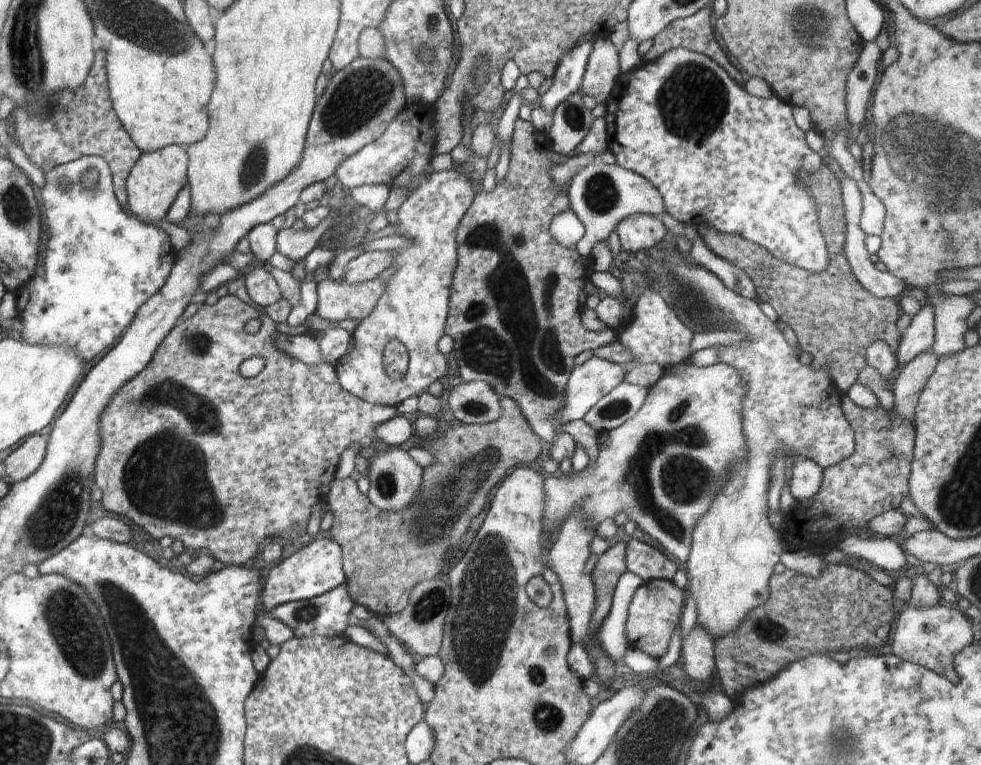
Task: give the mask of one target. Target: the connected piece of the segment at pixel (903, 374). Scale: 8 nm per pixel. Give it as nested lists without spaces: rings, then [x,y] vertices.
[[[930,350],[898,368],[890,387],[895,396],[894,411],[902,418],[913,422],[916,403],[924,385],[932,376],[936,363],[937,358]]]

